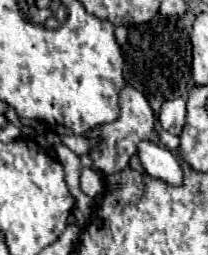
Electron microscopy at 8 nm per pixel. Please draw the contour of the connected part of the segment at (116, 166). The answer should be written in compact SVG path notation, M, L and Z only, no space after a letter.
M126 86L120 92L120 116L114 124L106 124L106 128L98 128L98 132L88 132L88 138L100 138L102 144L100 148L94 152L90 152L94 164L106 174L116 174L122 172L124 168L128 168L130 158L138 152L138 144L148 140L148 142L158 142L160 140L160 132L156 130L156 114L150 106L150 102L146 100L146 96L142 92L138 92L132 86Z

